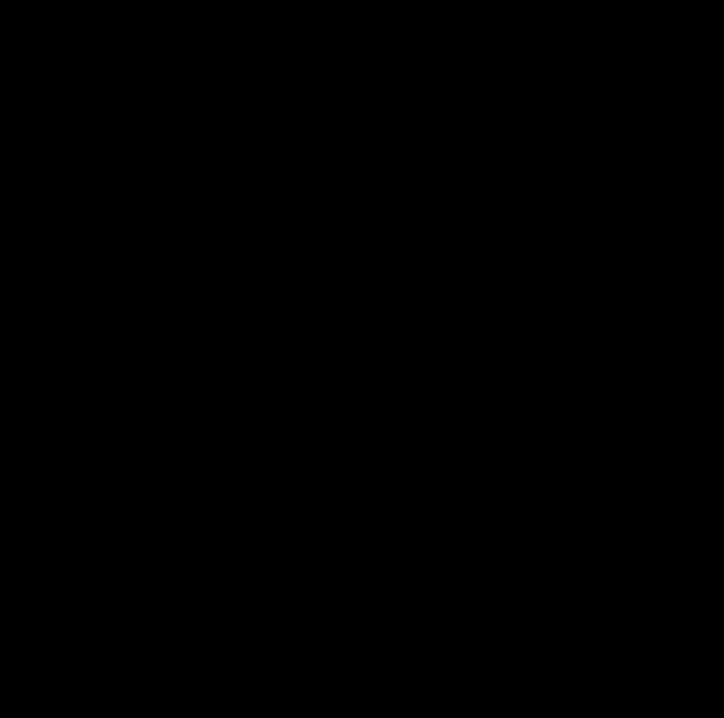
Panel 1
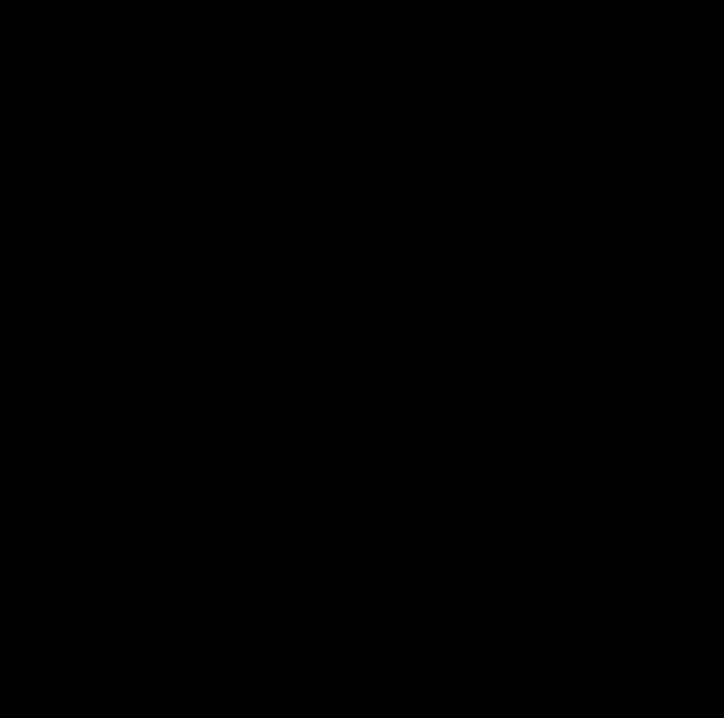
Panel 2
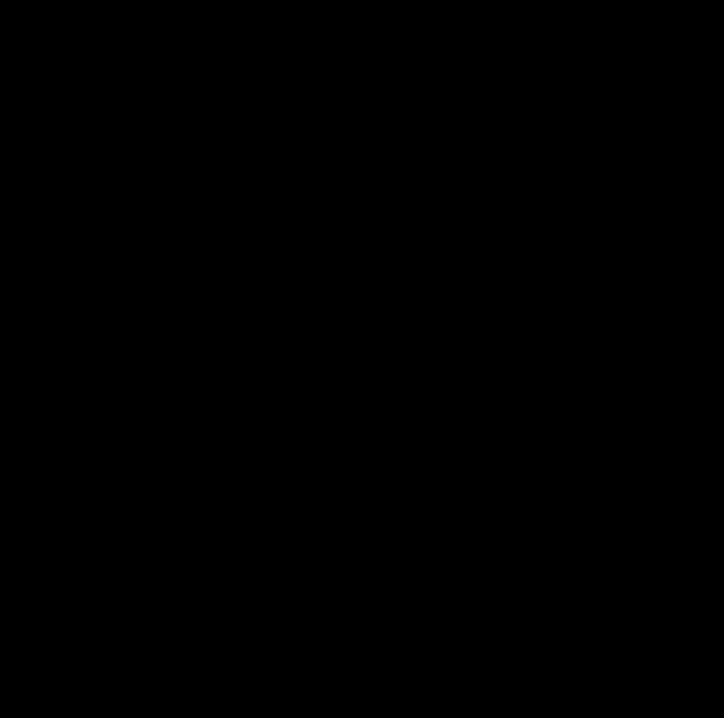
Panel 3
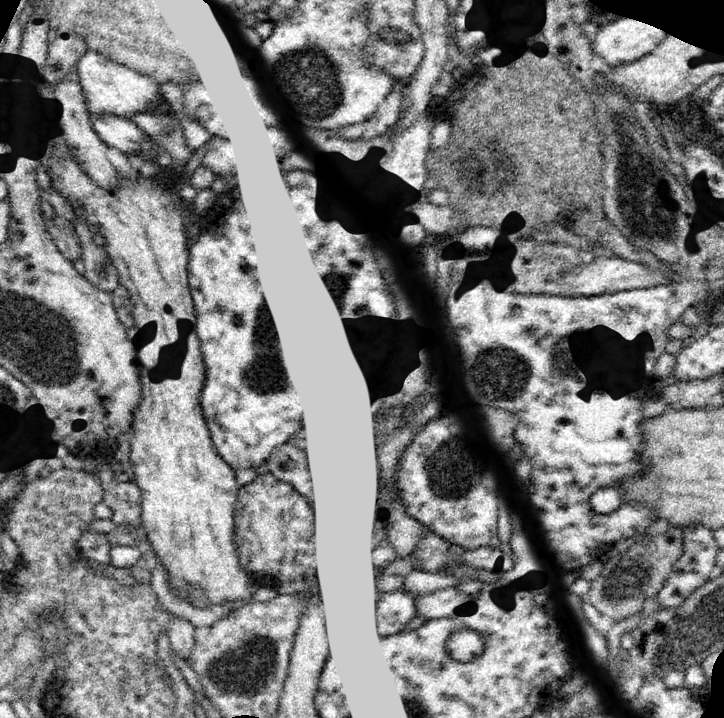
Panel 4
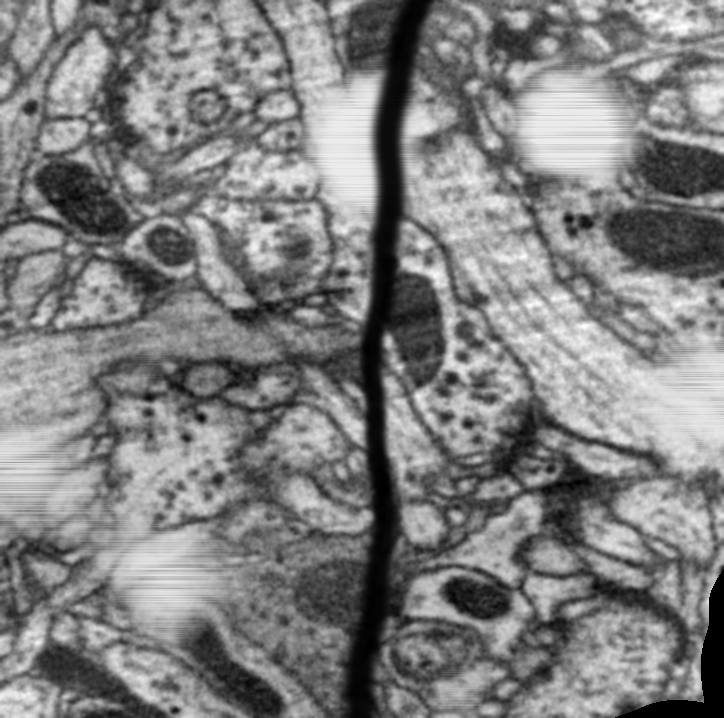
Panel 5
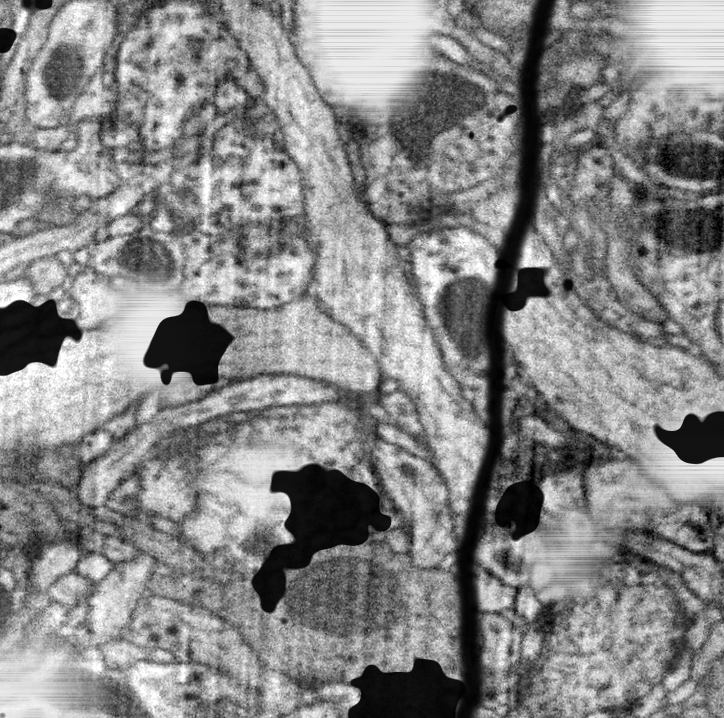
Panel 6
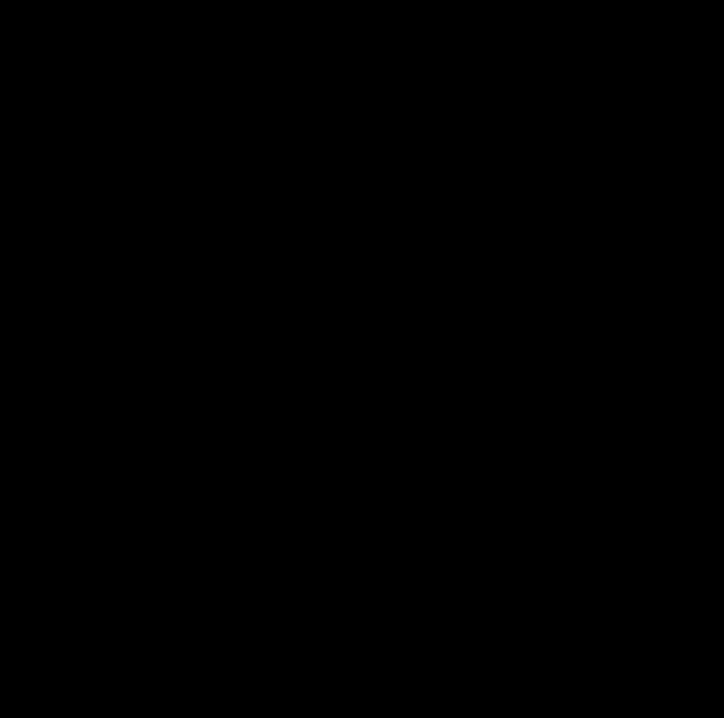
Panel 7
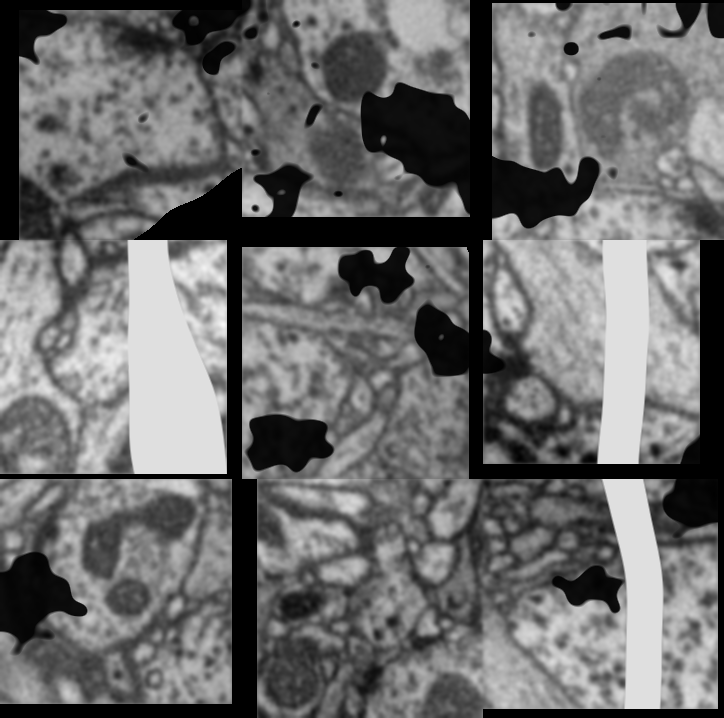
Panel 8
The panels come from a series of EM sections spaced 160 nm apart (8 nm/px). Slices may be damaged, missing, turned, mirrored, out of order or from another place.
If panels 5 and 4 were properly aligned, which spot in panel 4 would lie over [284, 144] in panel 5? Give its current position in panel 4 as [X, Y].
[414, 584]

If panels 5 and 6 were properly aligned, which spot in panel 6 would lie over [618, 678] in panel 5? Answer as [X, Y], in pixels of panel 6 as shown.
[613, 666]

